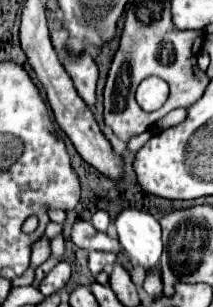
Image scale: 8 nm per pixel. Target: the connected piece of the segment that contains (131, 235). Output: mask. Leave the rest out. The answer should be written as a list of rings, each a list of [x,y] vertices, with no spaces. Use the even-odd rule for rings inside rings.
[[[129,208],[117,216],[115,226],[129,262],[141,266],[145,272],[155,270],[163,252],[159,222],[147,212]]]

